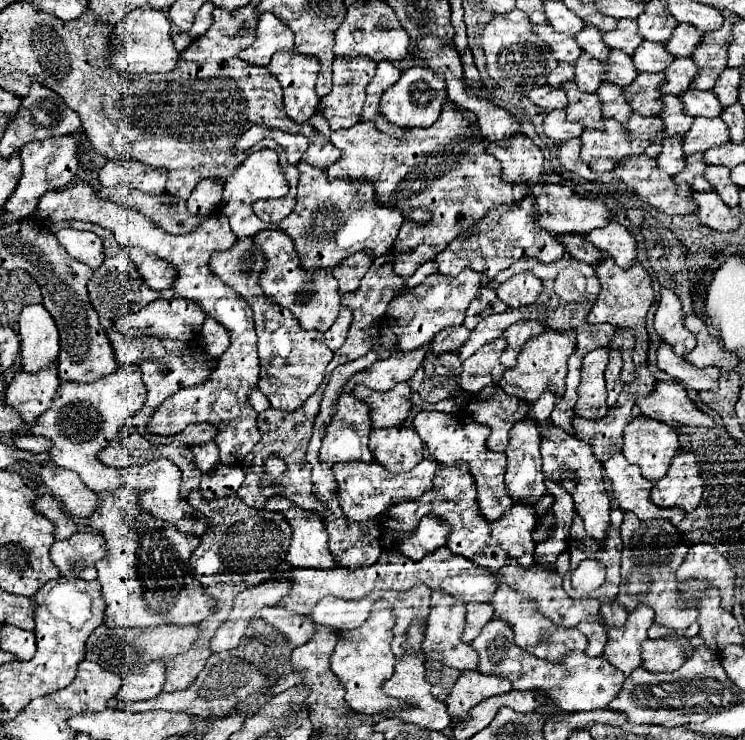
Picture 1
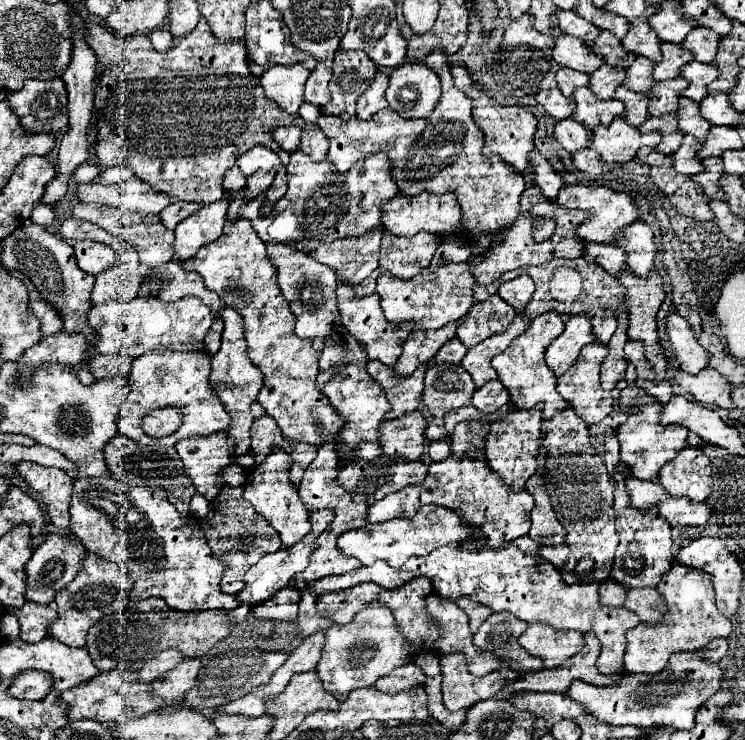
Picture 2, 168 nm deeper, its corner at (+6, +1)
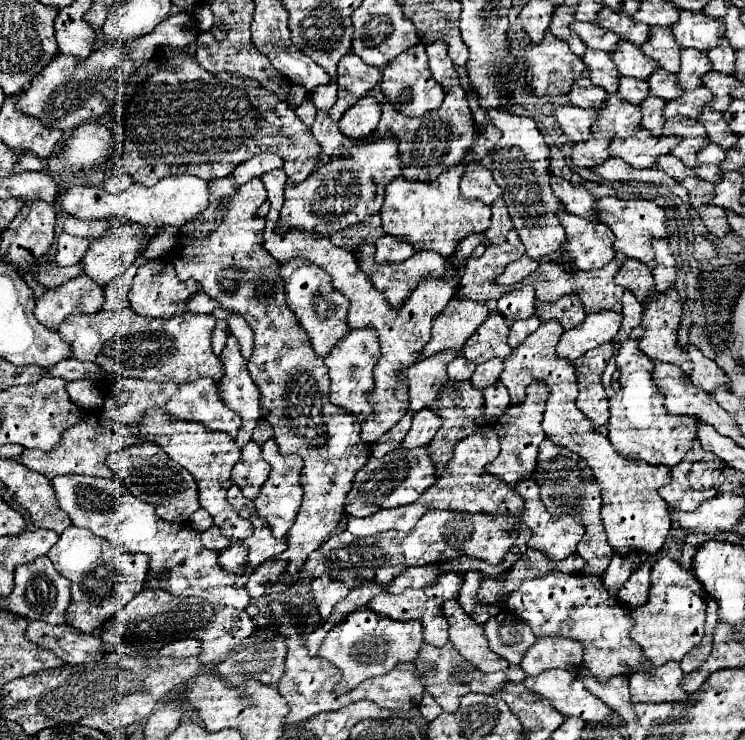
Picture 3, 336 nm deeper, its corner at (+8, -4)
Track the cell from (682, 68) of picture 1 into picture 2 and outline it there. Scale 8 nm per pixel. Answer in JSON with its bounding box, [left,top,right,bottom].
[679,61,717,103]

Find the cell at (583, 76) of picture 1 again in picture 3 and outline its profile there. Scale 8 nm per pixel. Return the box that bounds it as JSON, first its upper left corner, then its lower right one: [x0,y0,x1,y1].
[617,76,649,104]

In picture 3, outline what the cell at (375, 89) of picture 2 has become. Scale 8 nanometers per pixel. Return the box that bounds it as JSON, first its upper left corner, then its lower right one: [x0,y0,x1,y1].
[337,96,381,140]

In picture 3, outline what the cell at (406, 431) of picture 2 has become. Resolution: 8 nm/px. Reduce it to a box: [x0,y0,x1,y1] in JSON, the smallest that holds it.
[401,408,441,448]

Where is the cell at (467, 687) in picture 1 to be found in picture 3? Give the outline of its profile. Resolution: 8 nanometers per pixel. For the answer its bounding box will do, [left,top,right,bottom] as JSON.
[413,642,507,712]

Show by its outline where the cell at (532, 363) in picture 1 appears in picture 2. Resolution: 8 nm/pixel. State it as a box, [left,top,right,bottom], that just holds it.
[545,315,593,377]

